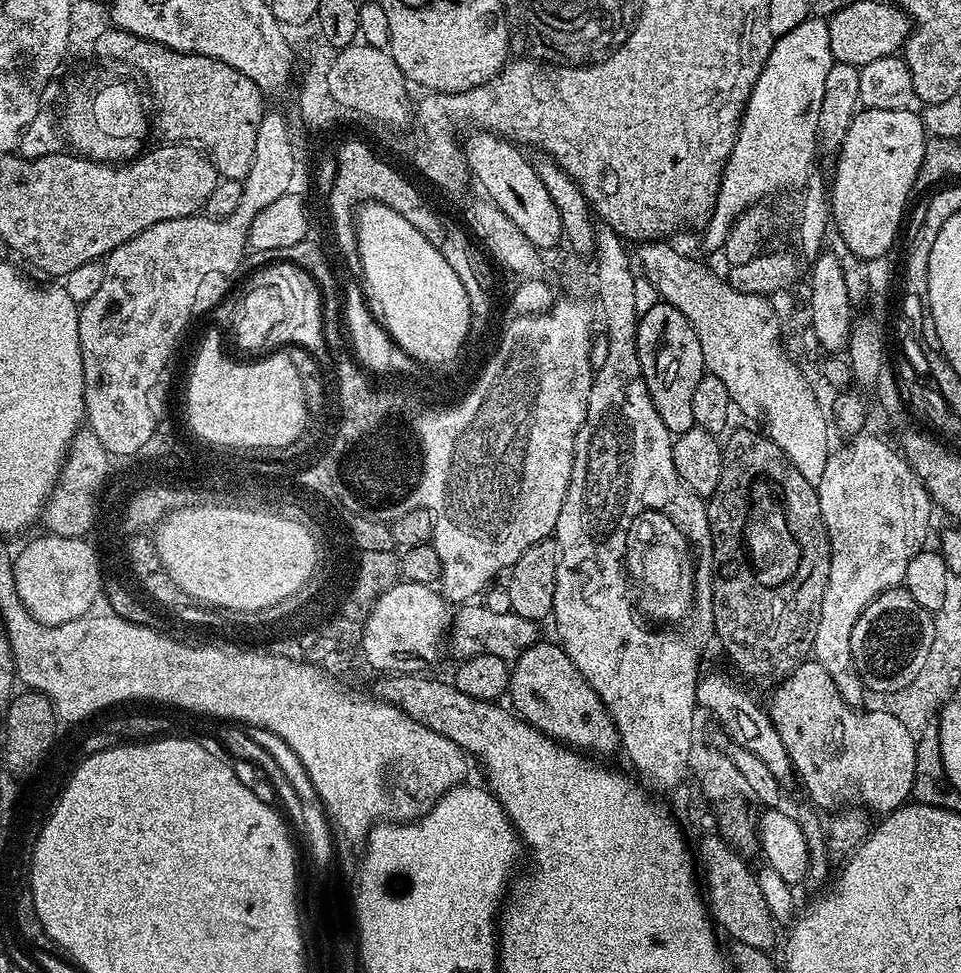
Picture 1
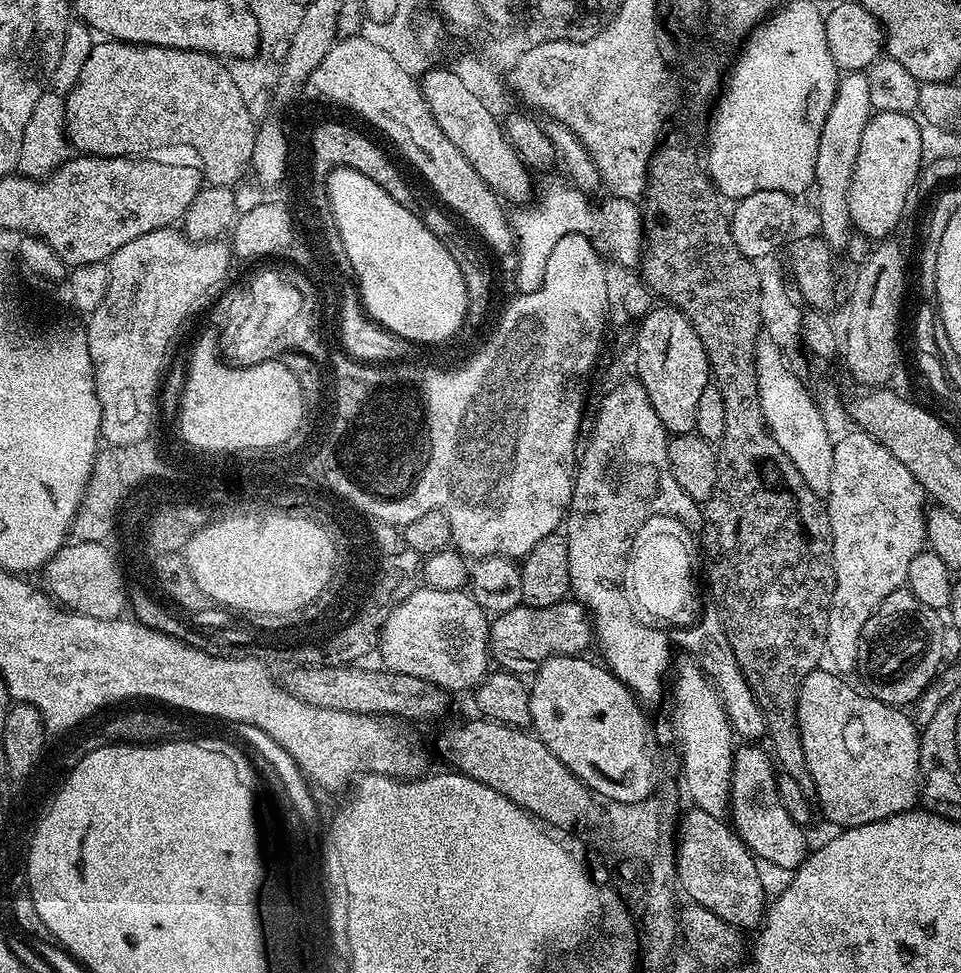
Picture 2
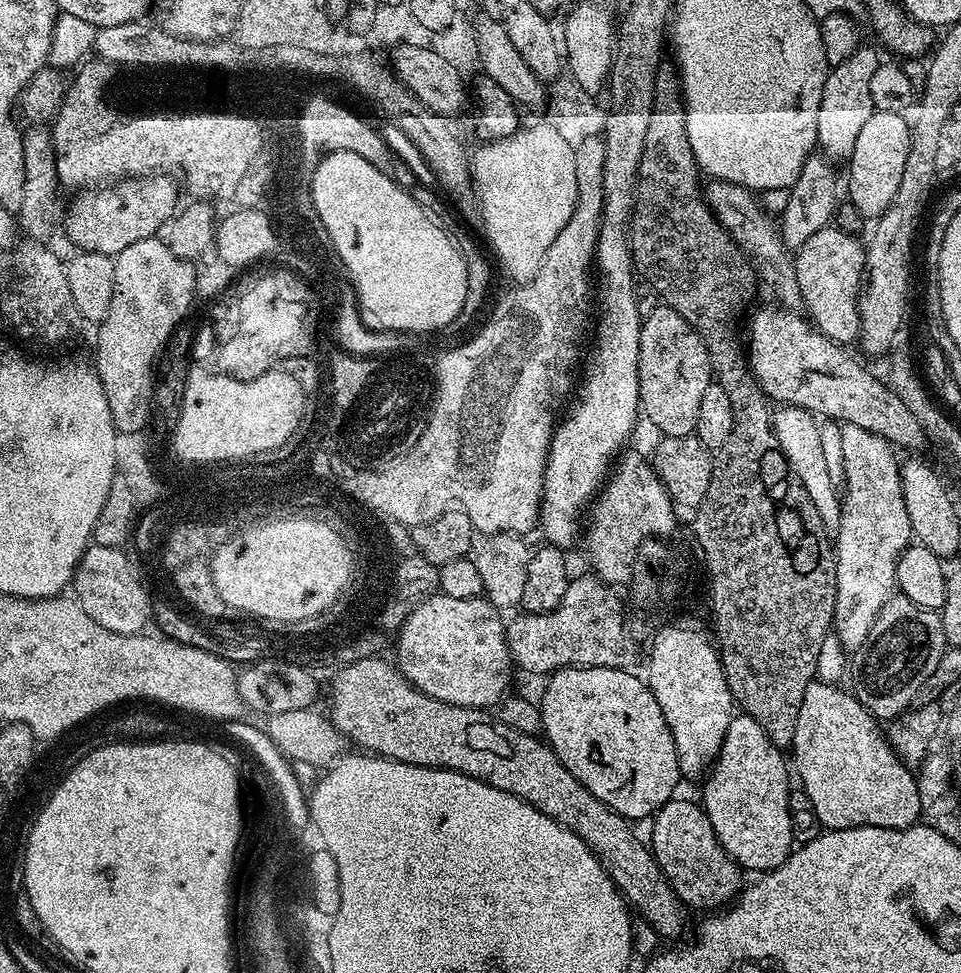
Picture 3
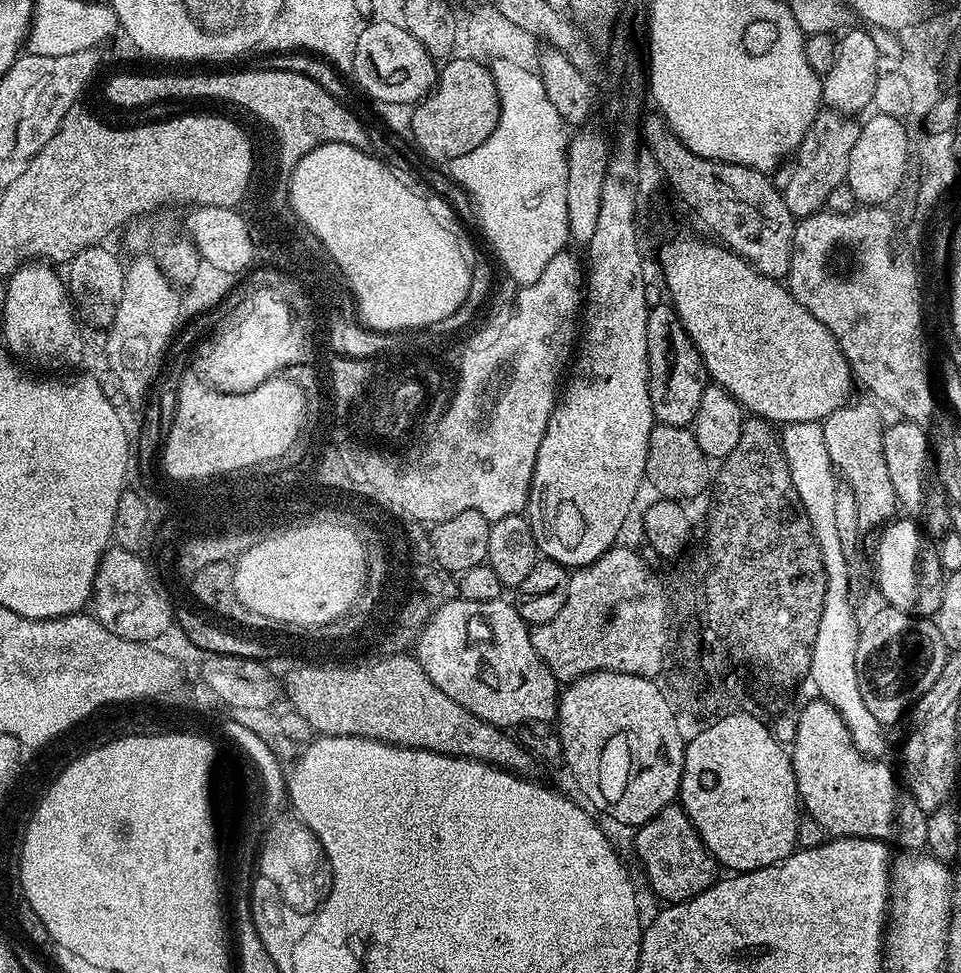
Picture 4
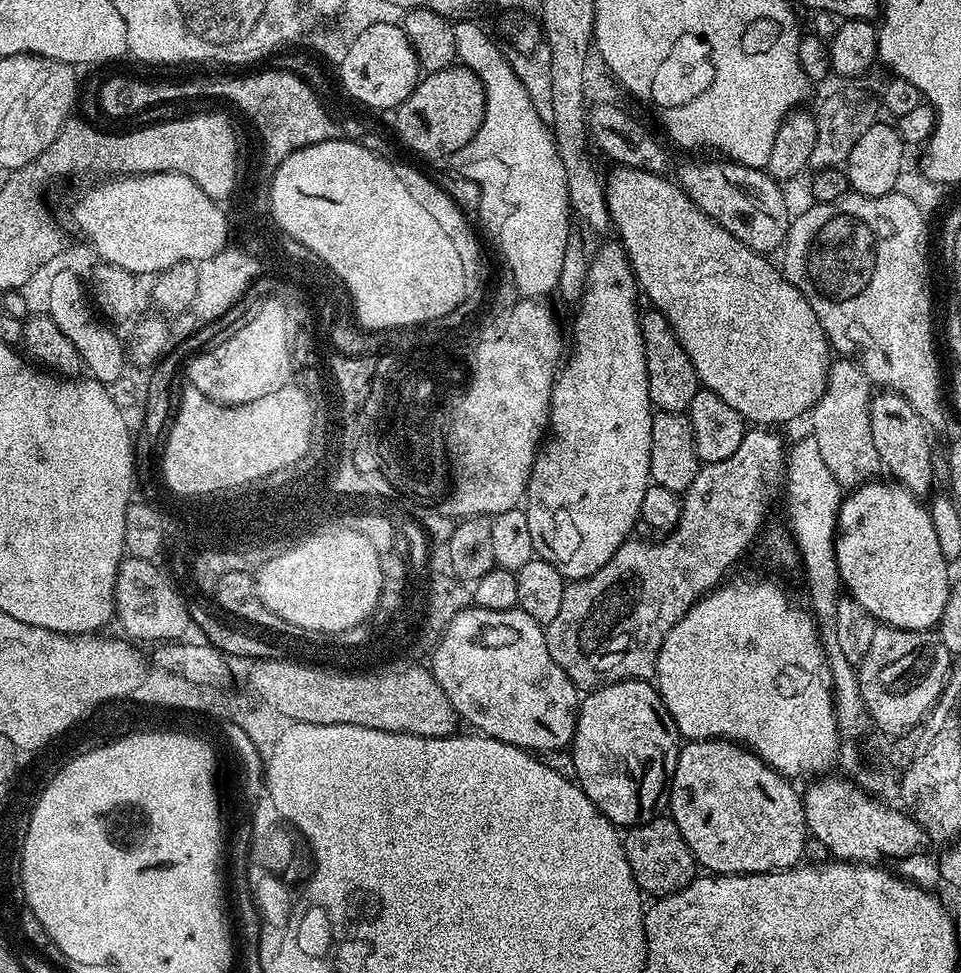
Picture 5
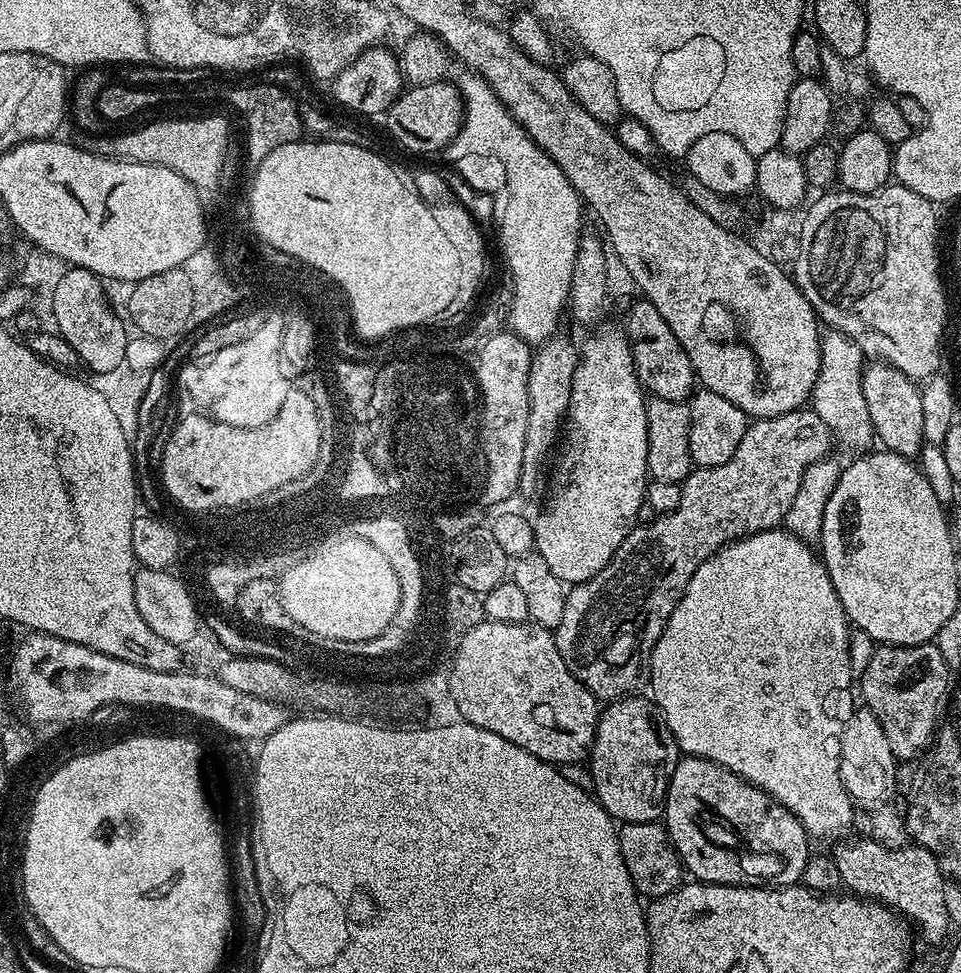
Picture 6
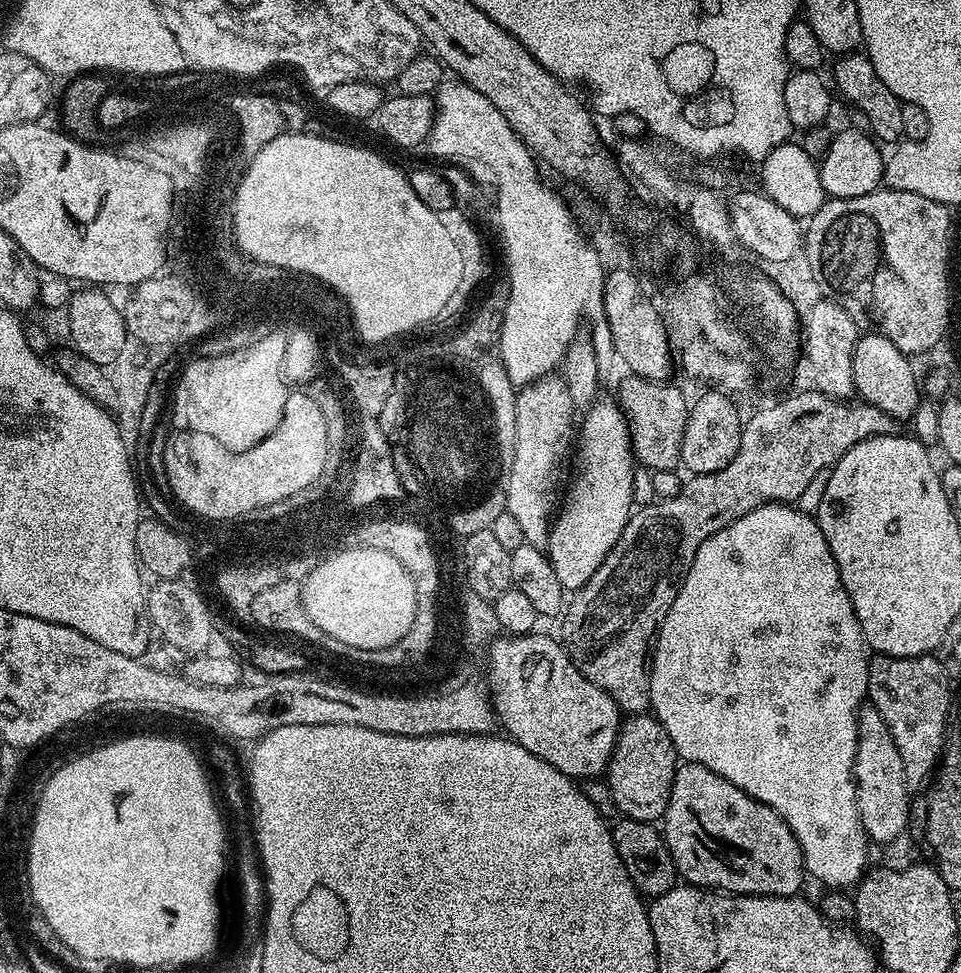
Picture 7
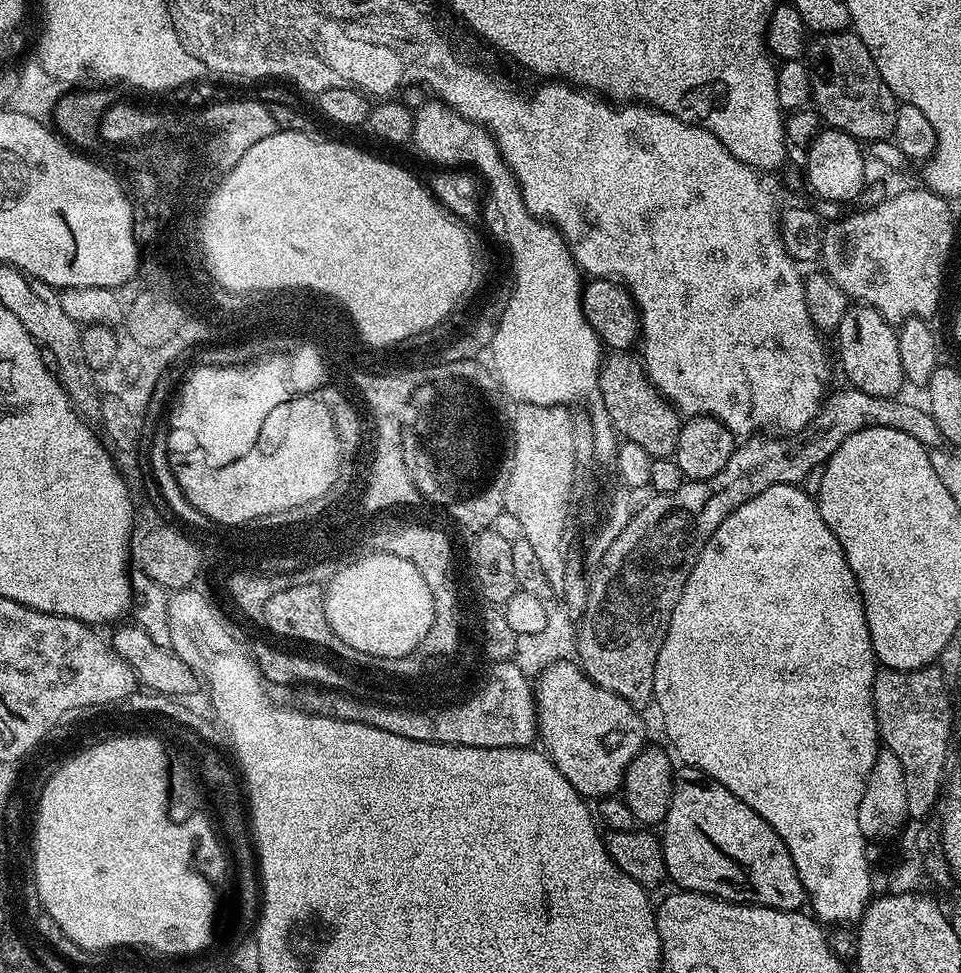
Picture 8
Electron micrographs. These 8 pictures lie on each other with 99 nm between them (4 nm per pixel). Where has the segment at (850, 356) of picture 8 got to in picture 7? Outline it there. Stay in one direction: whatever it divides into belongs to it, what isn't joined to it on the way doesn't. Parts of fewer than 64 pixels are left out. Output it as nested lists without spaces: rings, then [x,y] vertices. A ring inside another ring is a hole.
[[[879,334],[861,335],[852,351],[852,377],[861,401],[878,406],[898,422],[911,421],[922,401],[922,384],[912,369],[913,361],[894,342]]]

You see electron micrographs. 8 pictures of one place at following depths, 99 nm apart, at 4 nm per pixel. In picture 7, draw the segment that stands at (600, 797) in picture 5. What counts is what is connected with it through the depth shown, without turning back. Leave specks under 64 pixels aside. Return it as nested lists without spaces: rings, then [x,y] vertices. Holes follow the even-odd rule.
[[[629,715],[621,723],[620,737],[616,740],[606,773],[606,783],[610,786],[610,794],[614,794],[617,813],[630,820],[659,821],[668,808],[677,767],[674,742],[670,742],[670,734],[666,734],[655,715]]]

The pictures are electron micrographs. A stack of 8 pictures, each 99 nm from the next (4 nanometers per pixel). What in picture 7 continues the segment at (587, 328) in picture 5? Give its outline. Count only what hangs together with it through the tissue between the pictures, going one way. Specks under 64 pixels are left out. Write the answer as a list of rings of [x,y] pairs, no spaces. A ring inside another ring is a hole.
[[[597,399],[583,413],[574,444],[574,464],[575,460],[576,473],[555,513],[546,549],[554,574],[558,574],[558,582],[562,582],[565,590],[584,588],[586,582],[594,578],[598,566],[602,566],[610,550],[614,550],[634,511],[632,491],[638,464],[632,450],[628,417],[615,399]]]

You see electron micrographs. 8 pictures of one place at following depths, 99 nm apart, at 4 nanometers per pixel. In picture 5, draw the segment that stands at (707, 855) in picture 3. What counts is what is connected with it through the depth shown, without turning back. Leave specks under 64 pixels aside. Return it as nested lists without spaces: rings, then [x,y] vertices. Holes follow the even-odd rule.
[[[658,814],[652,820],[629,827],[627,832],[622,840],[626,862],[630,862],[632,877],[641,893],[648,895],[649,892],[649,897],[652,898],[668,896],[671,892],[682,890],[696,879],[698,865],[690,846],[686,846],[686,838],[682,838],[671,815]]]

